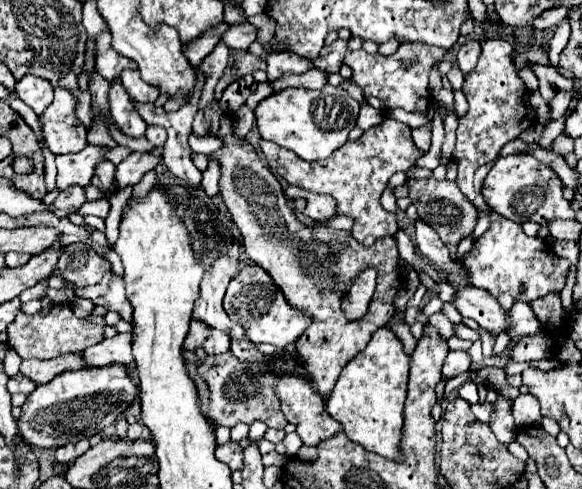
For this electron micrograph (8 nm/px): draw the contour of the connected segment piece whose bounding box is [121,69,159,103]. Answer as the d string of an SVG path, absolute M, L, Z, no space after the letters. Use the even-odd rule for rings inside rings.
M129 69L129 71L123 71L121 73L121 81L125 85L125 89L129 91L129 95L137 101L137 103L149 103L149 101L155 101L159 97L159 91L157 87L145 83L137 71Z

